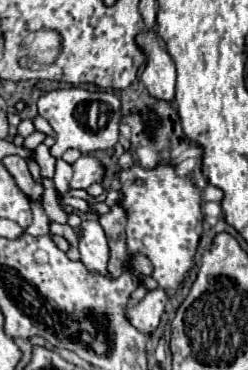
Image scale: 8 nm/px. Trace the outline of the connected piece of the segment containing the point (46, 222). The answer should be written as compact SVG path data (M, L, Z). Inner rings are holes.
M31 201L31 210L33 213L33 222L26 229L26 232L33 236L42 236L50 234L50 220L38 201Z

